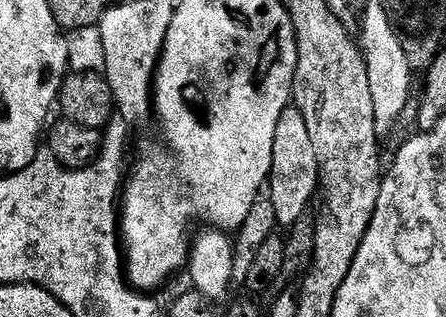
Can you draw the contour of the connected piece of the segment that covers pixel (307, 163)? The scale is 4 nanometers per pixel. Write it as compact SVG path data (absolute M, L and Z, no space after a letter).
M289 106L277 121L277 131L273 134L273 166L269 177L269 199L276 212L278 223L290 226L312 207L311 199L319 192L319 163L317 150L313 150L313 138L301 110Z

